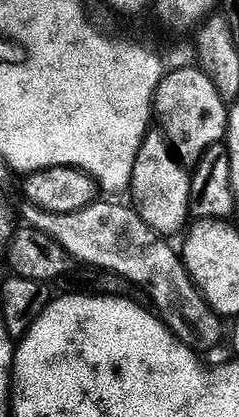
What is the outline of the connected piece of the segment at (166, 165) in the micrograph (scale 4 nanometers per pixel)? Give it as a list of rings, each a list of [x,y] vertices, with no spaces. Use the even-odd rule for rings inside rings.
[[[151,133],[143,140],[133,165],[129,198],[137,214],[164,237],[172,237],[188,226],[191,214],[191,175],[188,168],[179,162],[171,144],[162,134]]]

